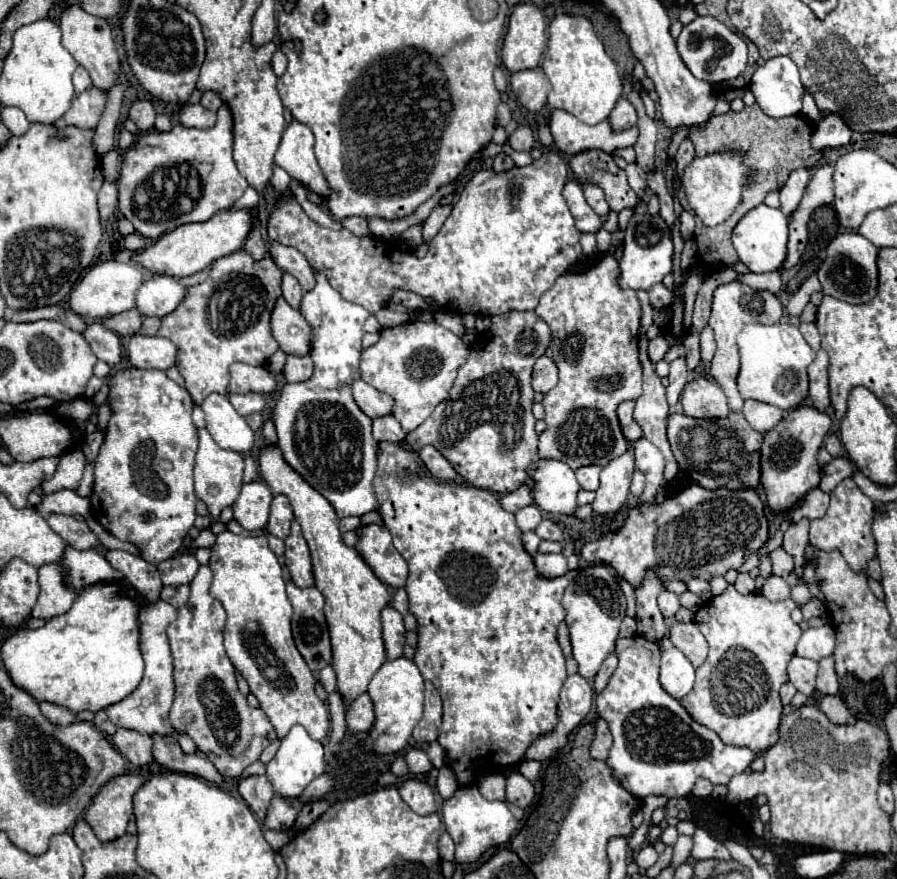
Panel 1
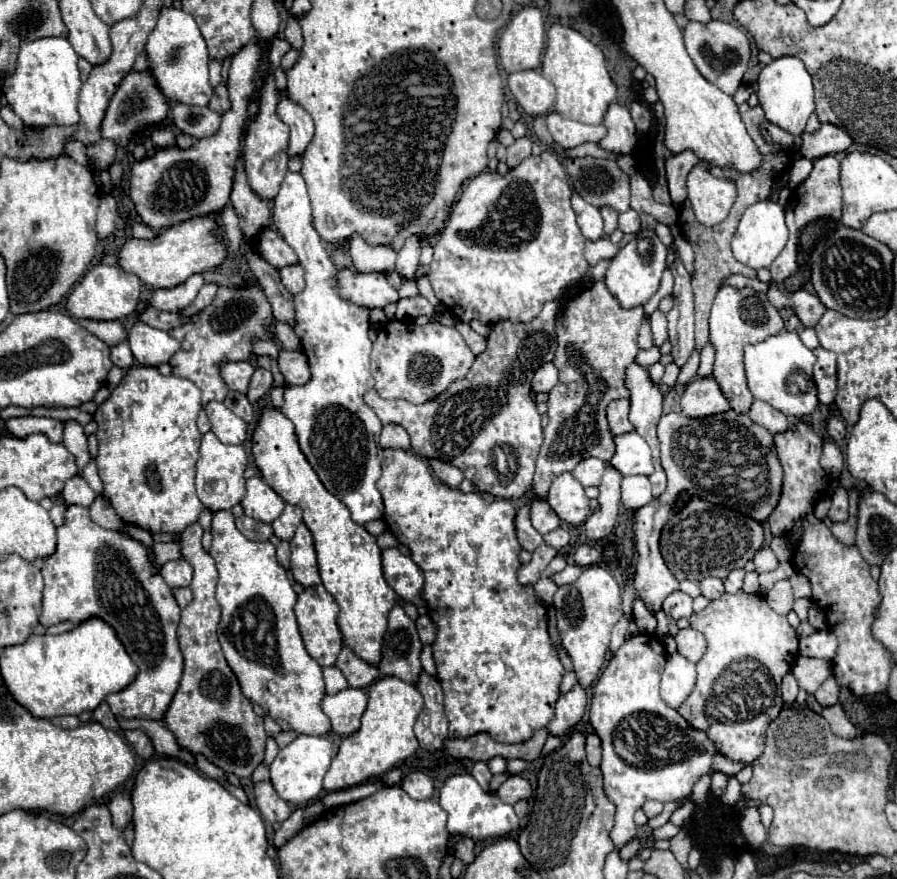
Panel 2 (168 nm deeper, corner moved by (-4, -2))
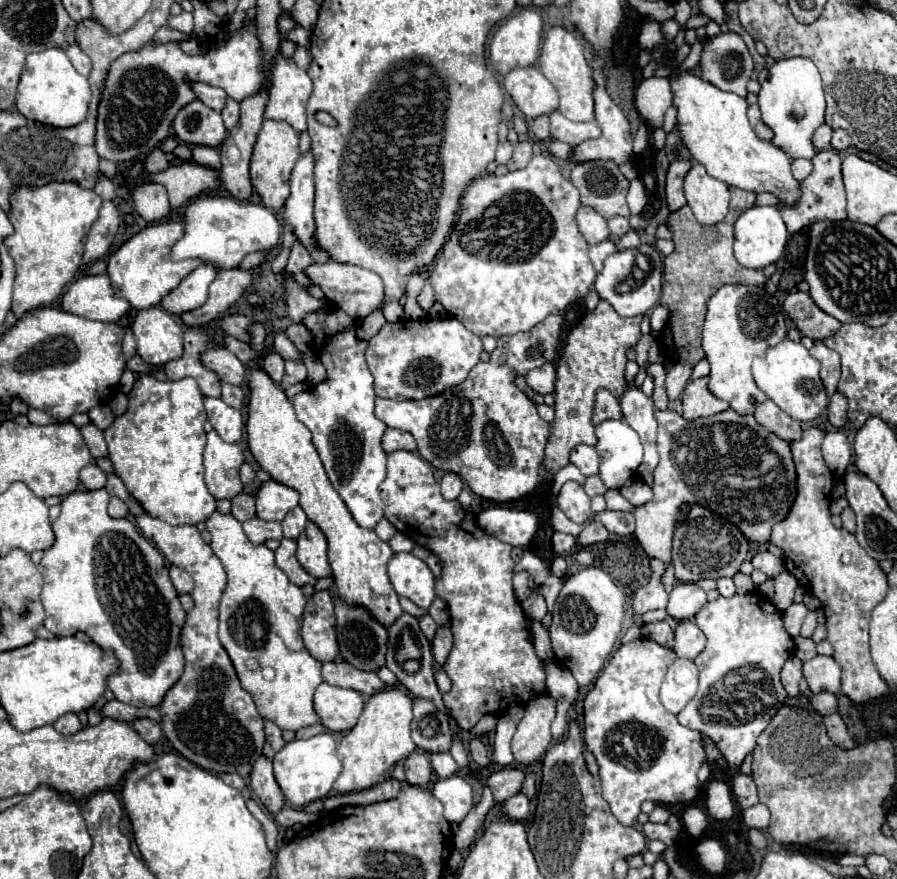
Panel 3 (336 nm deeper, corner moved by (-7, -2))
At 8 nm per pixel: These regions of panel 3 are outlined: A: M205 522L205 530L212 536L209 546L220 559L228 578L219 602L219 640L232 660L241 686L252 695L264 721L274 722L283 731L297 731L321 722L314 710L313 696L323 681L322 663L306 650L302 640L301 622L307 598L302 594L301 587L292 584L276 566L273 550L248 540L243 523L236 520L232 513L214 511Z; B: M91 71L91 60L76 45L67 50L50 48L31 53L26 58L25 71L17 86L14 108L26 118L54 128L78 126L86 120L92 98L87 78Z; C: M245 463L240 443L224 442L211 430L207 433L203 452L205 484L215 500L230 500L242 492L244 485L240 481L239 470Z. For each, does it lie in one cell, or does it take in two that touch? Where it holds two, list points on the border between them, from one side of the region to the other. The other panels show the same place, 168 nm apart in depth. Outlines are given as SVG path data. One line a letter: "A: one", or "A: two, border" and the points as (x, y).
A: one
B: two, border (65, 50), (65, 55), (70, 63), (82, 75), (87, 76)
C: one

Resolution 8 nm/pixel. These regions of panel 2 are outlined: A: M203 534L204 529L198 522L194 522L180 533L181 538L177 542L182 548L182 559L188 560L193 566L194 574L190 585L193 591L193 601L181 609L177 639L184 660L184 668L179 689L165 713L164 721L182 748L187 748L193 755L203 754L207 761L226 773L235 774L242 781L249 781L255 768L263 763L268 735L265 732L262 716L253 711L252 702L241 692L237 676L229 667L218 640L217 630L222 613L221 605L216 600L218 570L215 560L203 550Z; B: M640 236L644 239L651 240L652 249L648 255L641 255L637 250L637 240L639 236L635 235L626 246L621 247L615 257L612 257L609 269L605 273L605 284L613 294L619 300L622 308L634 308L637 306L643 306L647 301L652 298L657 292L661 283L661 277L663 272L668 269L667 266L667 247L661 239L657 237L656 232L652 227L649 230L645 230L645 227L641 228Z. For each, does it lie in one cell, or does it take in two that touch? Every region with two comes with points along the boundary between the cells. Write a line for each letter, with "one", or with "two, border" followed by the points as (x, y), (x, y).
A: one
B: one

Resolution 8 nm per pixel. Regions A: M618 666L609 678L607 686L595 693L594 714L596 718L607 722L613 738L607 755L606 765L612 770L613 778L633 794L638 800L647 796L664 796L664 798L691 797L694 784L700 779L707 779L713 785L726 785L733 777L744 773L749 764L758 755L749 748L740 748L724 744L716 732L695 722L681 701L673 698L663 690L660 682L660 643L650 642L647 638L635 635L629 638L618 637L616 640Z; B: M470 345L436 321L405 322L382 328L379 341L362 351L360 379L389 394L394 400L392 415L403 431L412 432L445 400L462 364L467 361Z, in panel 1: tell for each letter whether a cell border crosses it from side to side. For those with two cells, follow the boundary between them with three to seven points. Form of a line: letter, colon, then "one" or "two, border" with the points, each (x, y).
A: one
B: one

